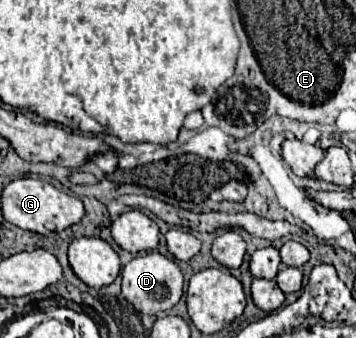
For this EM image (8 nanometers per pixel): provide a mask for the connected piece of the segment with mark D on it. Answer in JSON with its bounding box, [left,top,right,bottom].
[122,252,182,316]

